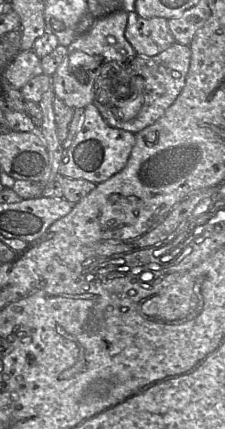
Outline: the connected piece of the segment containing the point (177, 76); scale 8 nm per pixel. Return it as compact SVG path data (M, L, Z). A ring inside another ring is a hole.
M174 42L155 56L136 55L129 64L129 69L123 68L118 64L120 70L115 71L108 64L106 76L99 76L97 85L98 91L106 90L108 81L111 82L112 107L110 108L109 105L102 104L97 100L94 100L93 104L111 127L136 134L159 119L175 101L185 85L190 57L191 51L188 45ZM132 76L135 76L133 82L131 81ZM115 84L119 84L116 92L113 91Z

